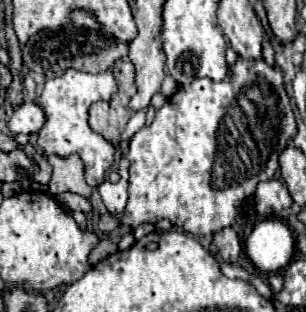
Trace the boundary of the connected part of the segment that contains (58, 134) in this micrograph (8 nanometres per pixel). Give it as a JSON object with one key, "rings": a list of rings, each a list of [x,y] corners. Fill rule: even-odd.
{"rings":[[[66,70],[62,76],[46,80],[46,86],[40,94],[40,104],[46,112],[46,124],[38,132],[38,148],[44,156],[58,154],[62,158],[70,154],[78,154],[84,162],[86,182],[90,186],[98,186],[104,178],[108,168],[114,164],[114,148],[106,148],[108,142],[102,136],[92,136],[92,128],[88,124],[88,108],[96,100],[110,100],[116,92],[116,80],[112,72],[102,74],[86,74],[78,70]],[[102,146],[102,148],[98,148]]]}

